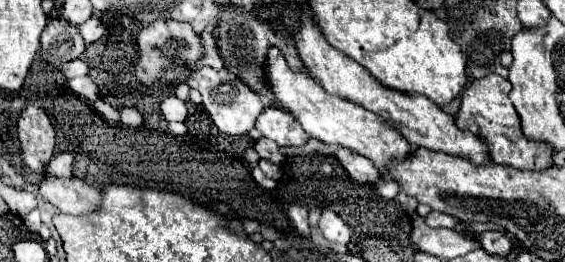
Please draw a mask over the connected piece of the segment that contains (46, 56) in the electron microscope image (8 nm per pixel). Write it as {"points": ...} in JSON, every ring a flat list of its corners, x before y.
{"points":[[63,17,49,19,41,33,41,59,59,67,71,59,77,59,85,51,85,41,79,27,65,21]]}

